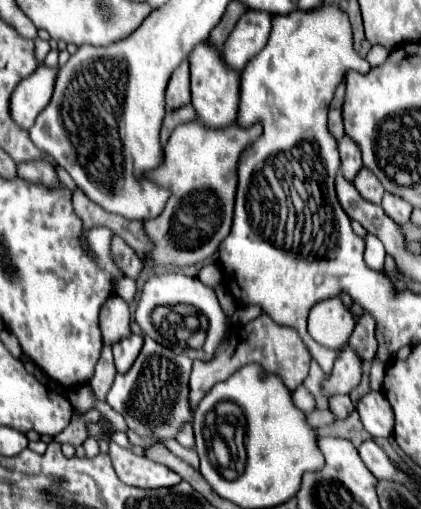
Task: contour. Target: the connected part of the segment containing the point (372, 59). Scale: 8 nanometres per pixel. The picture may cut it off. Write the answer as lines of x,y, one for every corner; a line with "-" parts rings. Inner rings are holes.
374,44
366,56
366,60
372,64
372,66
380,66
384,60
386,60
386,48
380,46
380,44

